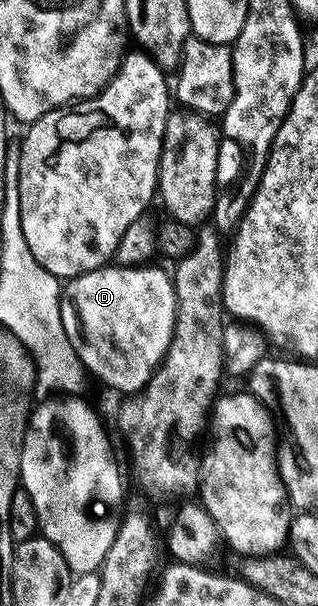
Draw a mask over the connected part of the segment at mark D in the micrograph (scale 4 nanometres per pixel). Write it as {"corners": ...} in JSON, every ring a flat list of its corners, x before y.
{"corners":[[107,264,100,269,81,273,79,277,69,278,64,293,68,305,74,308,74,317,78,320,78,329,82,338,74,341,74,350,86,366,87,374,99,377,106,385,111,385,122,395,138,395,145,389,154,373,166,358,168,347,172,343,178,300,174,283,169,272,154,267,135,267,133,265]]}

